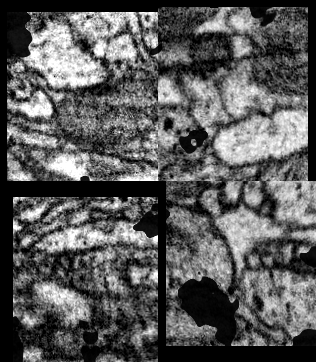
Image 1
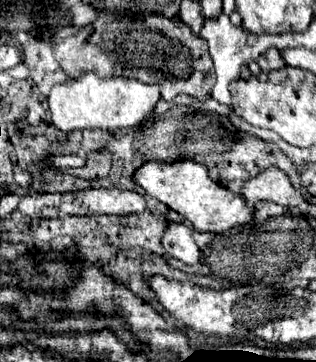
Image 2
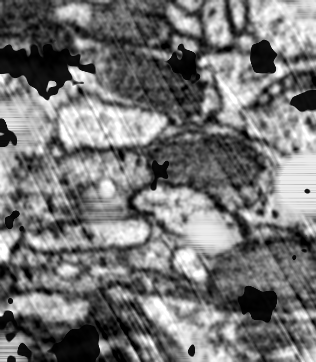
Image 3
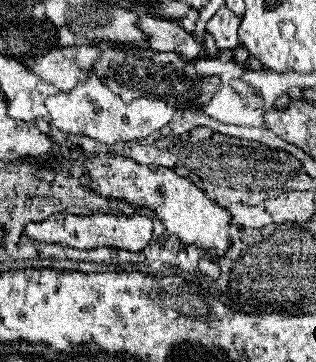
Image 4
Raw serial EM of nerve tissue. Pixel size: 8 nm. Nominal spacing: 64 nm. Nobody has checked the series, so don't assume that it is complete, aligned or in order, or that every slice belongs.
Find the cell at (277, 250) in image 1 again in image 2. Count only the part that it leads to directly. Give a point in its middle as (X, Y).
(273, 58)

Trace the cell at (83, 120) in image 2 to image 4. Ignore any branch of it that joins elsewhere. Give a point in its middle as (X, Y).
(92, 109)

